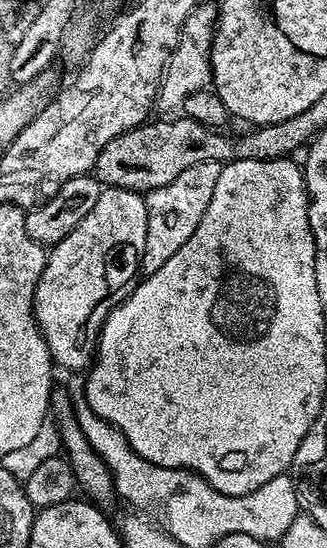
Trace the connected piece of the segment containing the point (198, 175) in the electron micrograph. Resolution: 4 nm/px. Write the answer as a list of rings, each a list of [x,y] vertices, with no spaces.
[[[217,161],[197,163],[197,167],[189,167],[181,171],[173,183],[165,183],[165,187],[157,187],[146,194],[147,230],[145,231],[145,251],[139,261],[139,268],[144,274],[161,271],[161,267],[185,243],[189,243],[189,235],[197,231],[197,223],[201,223],[201,215],[209,208],[209,199],[213,199],[213,187],[217,187],[217,178],[221,176],[223,165]]]

